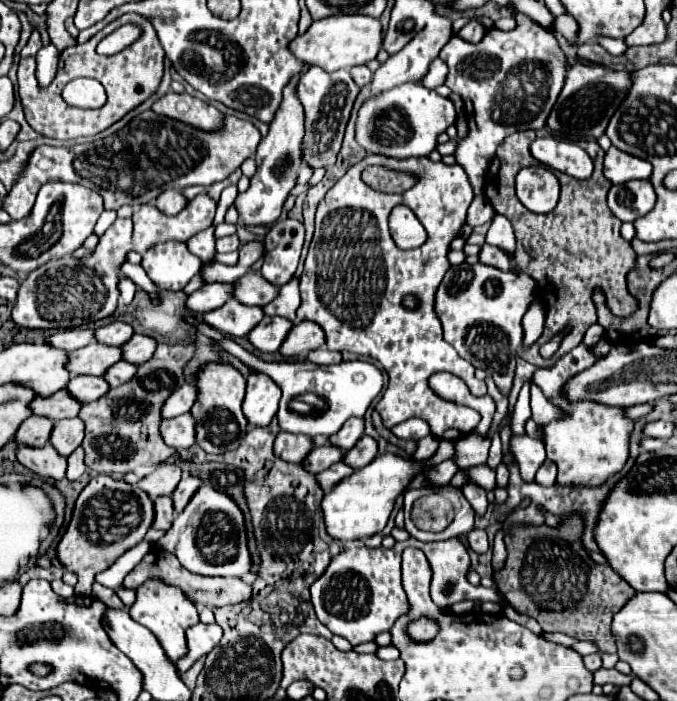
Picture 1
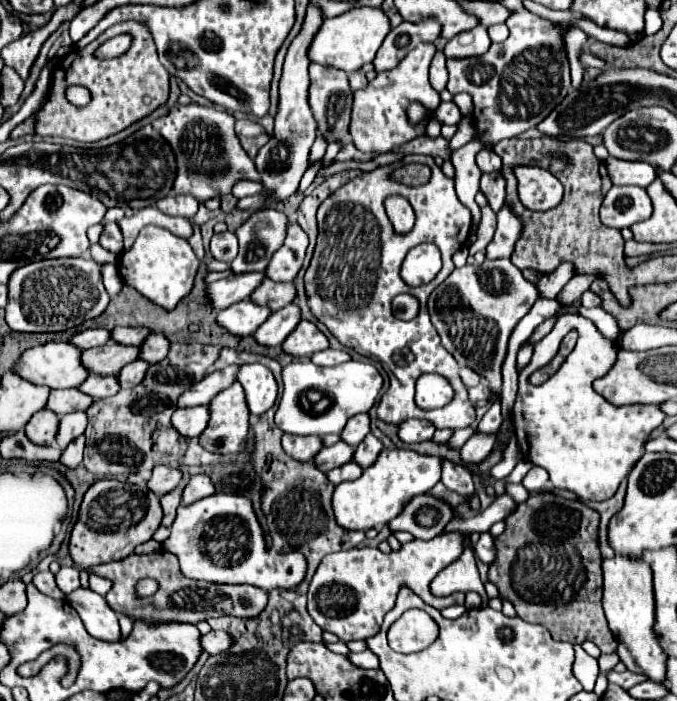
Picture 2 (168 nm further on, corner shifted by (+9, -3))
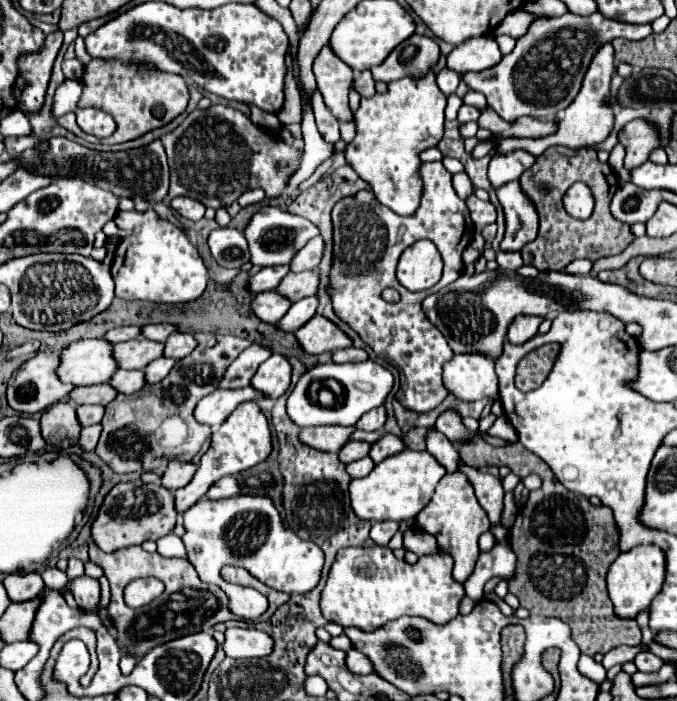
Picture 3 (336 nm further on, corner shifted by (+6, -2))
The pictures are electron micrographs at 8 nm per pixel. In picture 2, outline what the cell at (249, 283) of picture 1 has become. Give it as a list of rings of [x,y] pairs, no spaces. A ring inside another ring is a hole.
[[[265,278],[265,282],[251,294],[251,300],[261,306],[269,306],[275,312],[291,304],[295,300],[295,294],[297,290],[293,282],[273,282]]]

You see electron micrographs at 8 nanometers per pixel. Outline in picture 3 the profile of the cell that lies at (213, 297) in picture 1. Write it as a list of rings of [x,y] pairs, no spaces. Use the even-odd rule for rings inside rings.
[[[278,265],[278,267],[264,267],[256,275],[248,279],[248,291],[252,295],[262,293],[262,291],[272,291],[280,283],[280,279],[288,273],[288,265]]]

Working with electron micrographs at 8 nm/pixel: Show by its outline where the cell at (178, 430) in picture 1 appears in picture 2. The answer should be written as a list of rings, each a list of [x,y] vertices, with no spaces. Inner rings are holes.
[[[193,406],[193,408],[179,408],[177,414],[173,414],[173,426],[179,434],[187,438],[195,438],[205,430],[209,424],[209,406]]]

